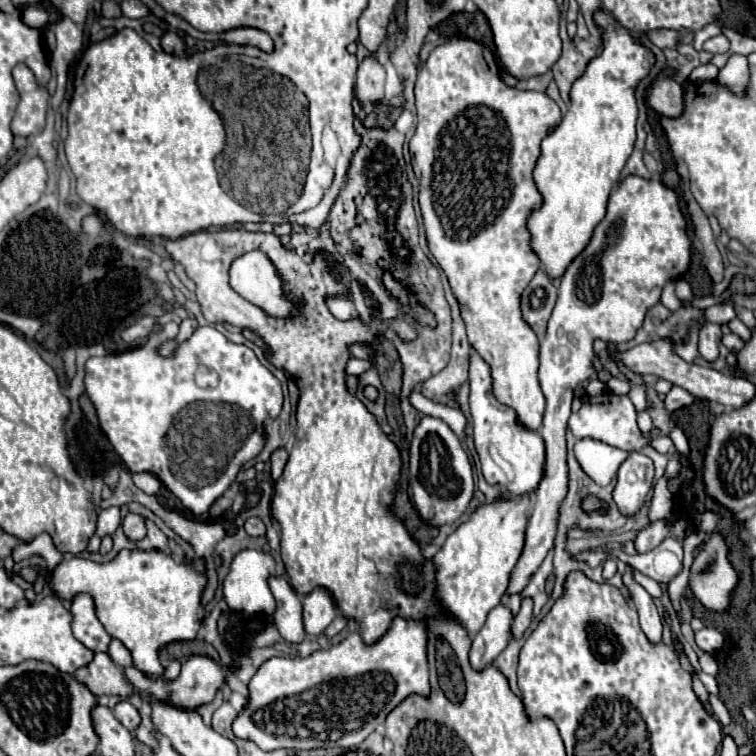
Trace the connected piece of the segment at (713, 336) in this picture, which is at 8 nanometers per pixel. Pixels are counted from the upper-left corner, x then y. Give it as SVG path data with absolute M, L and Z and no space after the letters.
M705 321L699 329L699 353L707 361L715 361L719 351L717 345L721 341L721 327L717 323Z

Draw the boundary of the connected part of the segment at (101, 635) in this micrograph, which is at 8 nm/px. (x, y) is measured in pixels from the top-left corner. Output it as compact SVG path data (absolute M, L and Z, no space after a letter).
M89 593L75 595L71 613L73 613L73 635L93 651L107 651L111 637L95 615L93 597Z

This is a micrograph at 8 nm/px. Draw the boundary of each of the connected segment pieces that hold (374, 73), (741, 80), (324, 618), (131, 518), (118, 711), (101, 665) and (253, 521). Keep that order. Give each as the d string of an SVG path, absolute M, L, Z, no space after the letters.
M367 55L359 61L357 69L357 99L361 105L375 105L383 99L383 85L385 85L385 69L373 55Z
M731 55L727 65L719 71L717 81L727 85L733 93L741 95L747 81L749 81L749 67L747 67L747 57L745 55Z
M315 589L303 597L303 625L307 635L321 635L335 617L337 607L325 589Z
M129 511L129 513L125 515L125 519L123 519L123 531L125 531L125 535L127 535L129 539L133 539L133 541L141 539L141 537L147 533L145 519Z
M127 701L117 703L117 707L115 707L115 717L117 717L117 719L121 721L121 725L127 727L129 731L135 731L137 725L141 723L141 717L139 717L137 709L135 709L131 703L127 703Z
M95 653L93 661L73 673L81 683L85 683L93 695L117 695L121 699L131 697L137 689L135 685L123 675L123 671L113 663L107 653Z
M249 517L245 521L245 531L249 535L253 535L253 537L259 537L259 535L265 535L265 525L263 525L263 521L259 517Z

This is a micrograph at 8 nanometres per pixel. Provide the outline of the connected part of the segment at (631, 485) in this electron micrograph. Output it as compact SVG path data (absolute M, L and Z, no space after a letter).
M631 453L617 473L613 501L621 515L635 517L645 505L655 477L653 461L643 453Z

